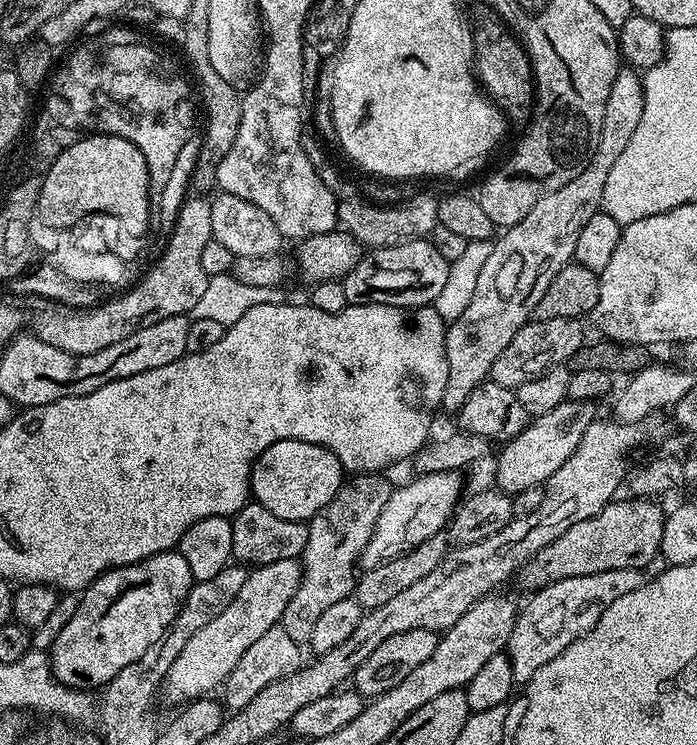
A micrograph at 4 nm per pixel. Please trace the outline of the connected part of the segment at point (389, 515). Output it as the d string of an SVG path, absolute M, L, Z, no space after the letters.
M459 471L435 472L425 476L417 475L409 484L393 487L390 502L386 502L382 514L378 517L378 526L374 526L374 534L370 534L370 542L366 542L366 550L362 550L359 567L367 570L382 562L390 562L426 542L426 538L441 535L447 529L453 512L461 499Z

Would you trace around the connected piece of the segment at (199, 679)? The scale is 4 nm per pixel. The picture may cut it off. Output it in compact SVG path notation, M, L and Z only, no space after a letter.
M282 558L282 562L270 562L253 567L248 573L246 582L242 582L242 590L238 590L234 602L218 614L218 618L210 618L202 630L190 637L190 642L182 646L182 654L174 658L174 666L166 674L162 685L163 699L168 699L175 706L183 706L190 700L198 700L202 696L215 693L228 679L230 670L238 666L242 654L250 650L250 645L258 642L266 630L277 627L286 610L286 602L294 598L294 590L298 590L302 575L302 564L299 559Z

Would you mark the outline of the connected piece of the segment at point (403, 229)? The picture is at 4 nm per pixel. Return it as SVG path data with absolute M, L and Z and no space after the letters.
M412 196L401 204L367 204L359 198L341 200L338 203L338 224L365 249L389 248L395 244L405 244L408 240L431 237L438 223L437 203L437 197L432 196Z

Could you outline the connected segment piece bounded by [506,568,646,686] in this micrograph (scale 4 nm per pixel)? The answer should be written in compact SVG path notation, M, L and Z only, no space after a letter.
M641 569L606 570L602 574L586 574L582 578L562 578L545 588L535 589L532 596L517 611L514 630L508 639L506 654L510 658L510 668L514 670L516 684L523 686L570 646L582 634L586 634L602 618L602 610L622 598L622 594L630 594L630 590L638 590L646 576Z

